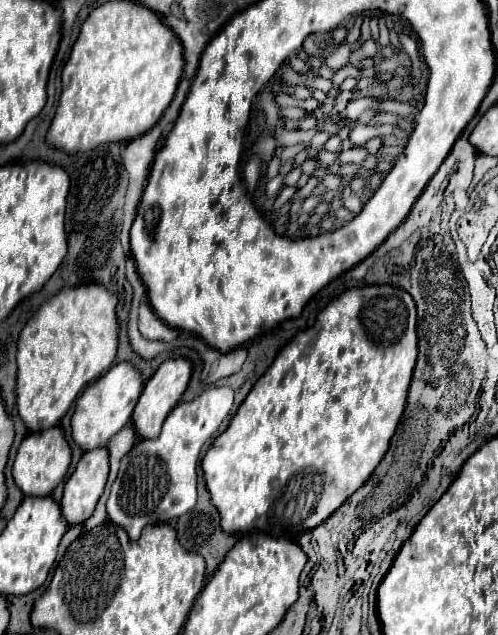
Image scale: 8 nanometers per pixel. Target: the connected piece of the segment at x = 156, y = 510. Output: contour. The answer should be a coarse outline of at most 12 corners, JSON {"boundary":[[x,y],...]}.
{"boundary":[[231,387],[179,403],[123,459],[107,515],[133,541],[197,501]]}

